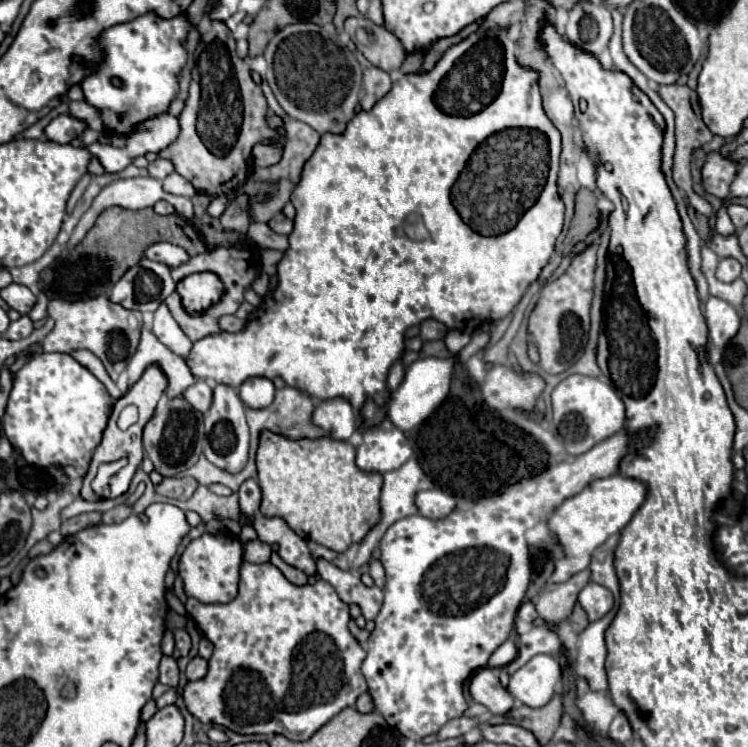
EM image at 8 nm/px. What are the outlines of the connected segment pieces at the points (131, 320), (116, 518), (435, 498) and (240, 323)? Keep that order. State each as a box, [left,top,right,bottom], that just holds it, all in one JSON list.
[[44,295,142,381],[102,505,130,523],[416,487,457,519],[220,315,246,333]]

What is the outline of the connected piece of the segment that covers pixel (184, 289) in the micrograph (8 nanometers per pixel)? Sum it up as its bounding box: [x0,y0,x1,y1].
[178,271,224,315]

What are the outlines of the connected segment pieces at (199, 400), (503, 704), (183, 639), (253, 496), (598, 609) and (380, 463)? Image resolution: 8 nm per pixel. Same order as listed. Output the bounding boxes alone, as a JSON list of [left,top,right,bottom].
[[184,379,212,411],[470,667,514,715],[174,629,190,657],[238,479,260,515],[578,583,612,621],[356,417,412,473]]

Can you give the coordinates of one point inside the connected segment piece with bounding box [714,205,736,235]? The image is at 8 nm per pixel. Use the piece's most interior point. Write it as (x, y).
(723, 224)

